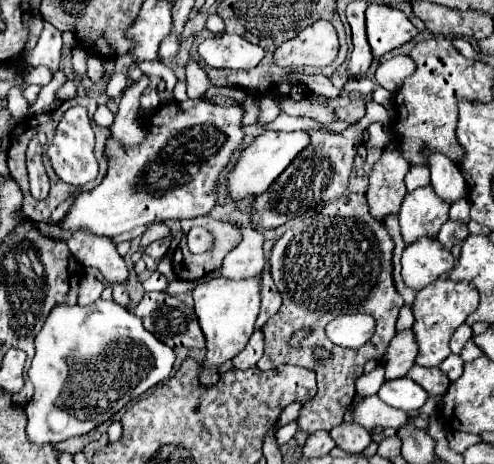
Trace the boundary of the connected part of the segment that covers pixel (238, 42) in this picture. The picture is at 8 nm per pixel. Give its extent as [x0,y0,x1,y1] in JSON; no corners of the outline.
[198,34,264,70]

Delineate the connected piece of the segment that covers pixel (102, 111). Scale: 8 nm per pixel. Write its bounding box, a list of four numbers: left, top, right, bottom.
[94,106,114,128]

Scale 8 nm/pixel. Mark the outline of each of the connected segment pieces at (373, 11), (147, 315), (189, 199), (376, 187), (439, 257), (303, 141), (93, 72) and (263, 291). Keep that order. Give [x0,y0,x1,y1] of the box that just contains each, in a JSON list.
[[366,4,418,58],[134,292,204,350],[60,98,244,238],[366,144,409,222],[402,240,452,292],[226,132,308,202],[88,56,106,84],[256,264,282,330]]

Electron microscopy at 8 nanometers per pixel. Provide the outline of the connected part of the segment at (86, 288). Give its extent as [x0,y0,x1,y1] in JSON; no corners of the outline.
[78,274,104,306]

